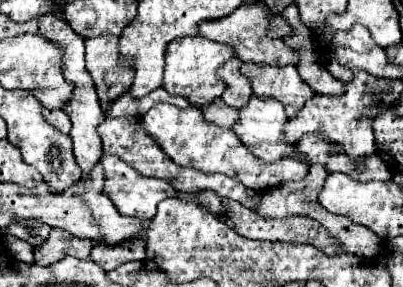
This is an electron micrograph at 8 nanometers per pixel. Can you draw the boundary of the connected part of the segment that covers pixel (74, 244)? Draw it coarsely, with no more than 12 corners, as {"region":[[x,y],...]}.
{"region":[[53,228],[35,262],[49,266],[65,256],[87,260],[91,240]]}

